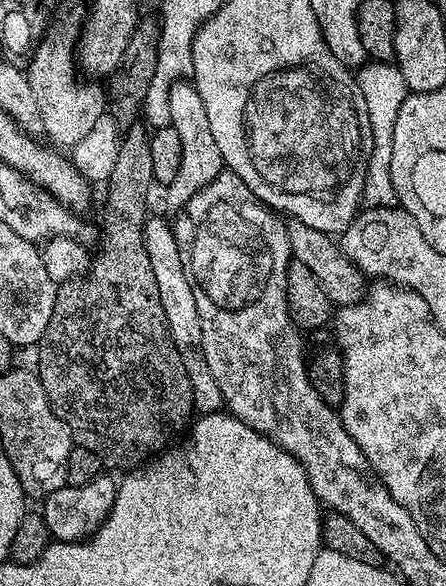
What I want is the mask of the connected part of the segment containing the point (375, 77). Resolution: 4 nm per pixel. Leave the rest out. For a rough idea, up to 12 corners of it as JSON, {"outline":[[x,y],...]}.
{"outline":[[395,63],[359,67],[373,138],[362,206],[393,206],[392,135],[409,90]]}

